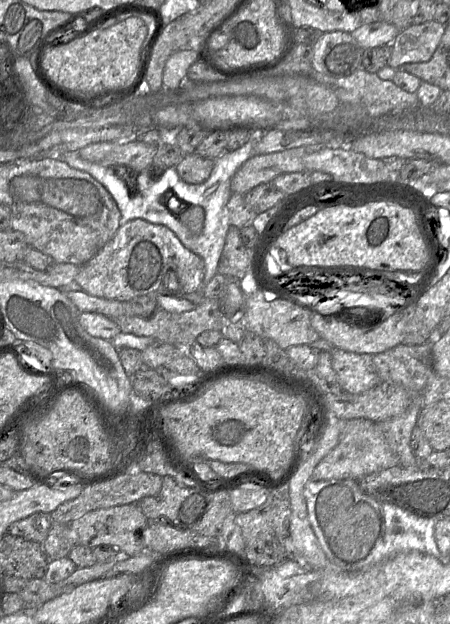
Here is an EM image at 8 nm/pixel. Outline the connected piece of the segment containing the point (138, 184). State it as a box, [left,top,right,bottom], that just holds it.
[59,135,263,284]

